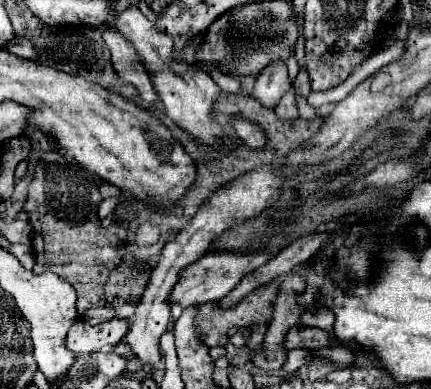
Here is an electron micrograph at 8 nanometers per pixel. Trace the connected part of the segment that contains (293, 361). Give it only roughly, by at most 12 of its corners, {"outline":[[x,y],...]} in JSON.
{"outline":[[305,349],[287,351],[285,371],[296,372],[316,353]]}

